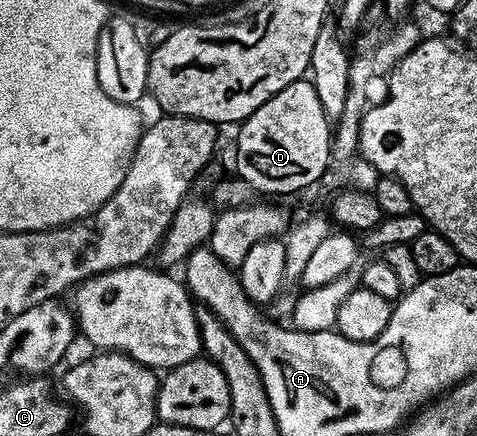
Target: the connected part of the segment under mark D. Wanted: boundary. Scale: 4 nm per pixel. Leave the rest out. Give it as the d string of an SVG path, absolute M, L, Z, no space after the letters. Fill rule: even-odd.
M310 80L281 88L238 127L235 166L255 190L263 194L291 194L322 179L331 160L332 123L327 121ZM240 129L240 130L239 130Z

